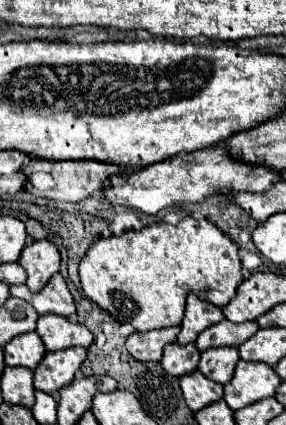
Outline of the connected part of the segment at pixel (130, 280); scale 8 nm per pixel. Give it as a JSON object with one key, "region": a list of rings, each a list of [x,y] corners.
{"region":[[[181,219],[177,225],[161,223],[141,231],[99,239],[79,263],[85,297],[109,311],[119,323],[131,323],[137,331],[181,325],[187,295],[197,295],[217,307],[225,307],[243,281],[237,245],[213,223]]]}

